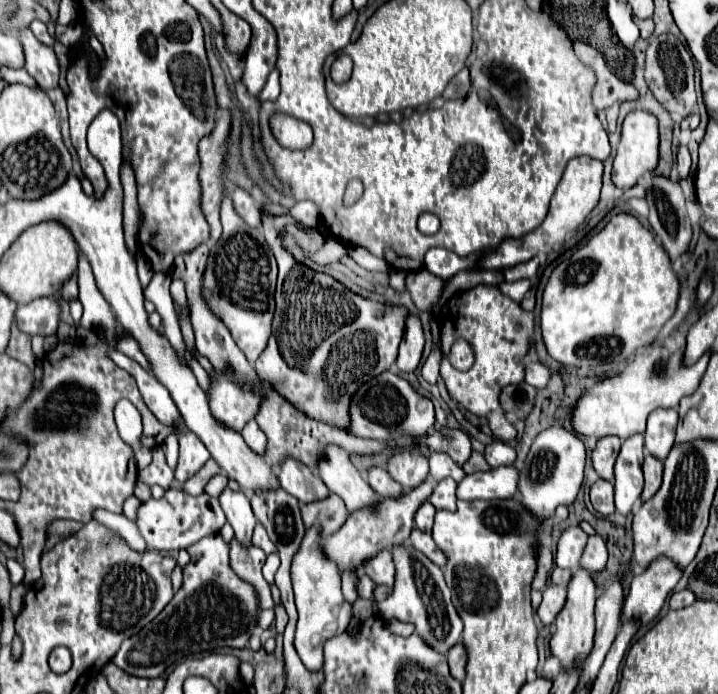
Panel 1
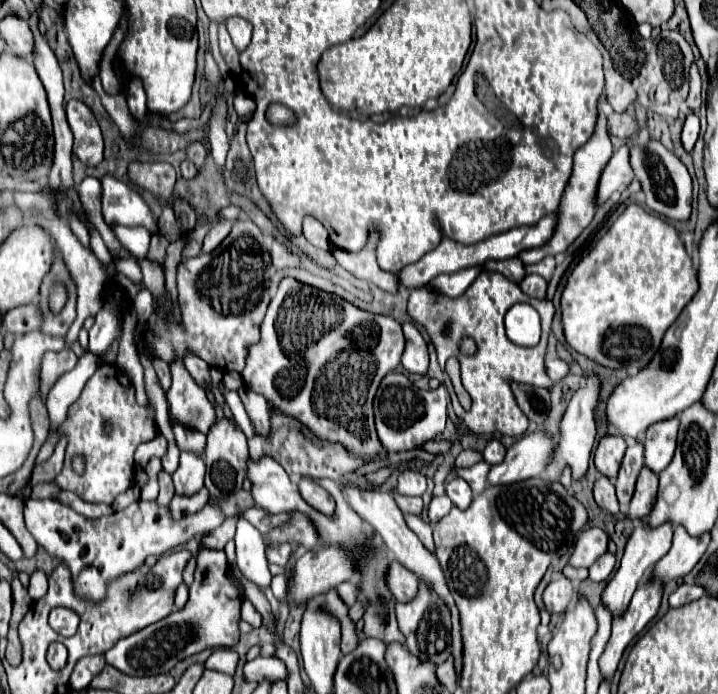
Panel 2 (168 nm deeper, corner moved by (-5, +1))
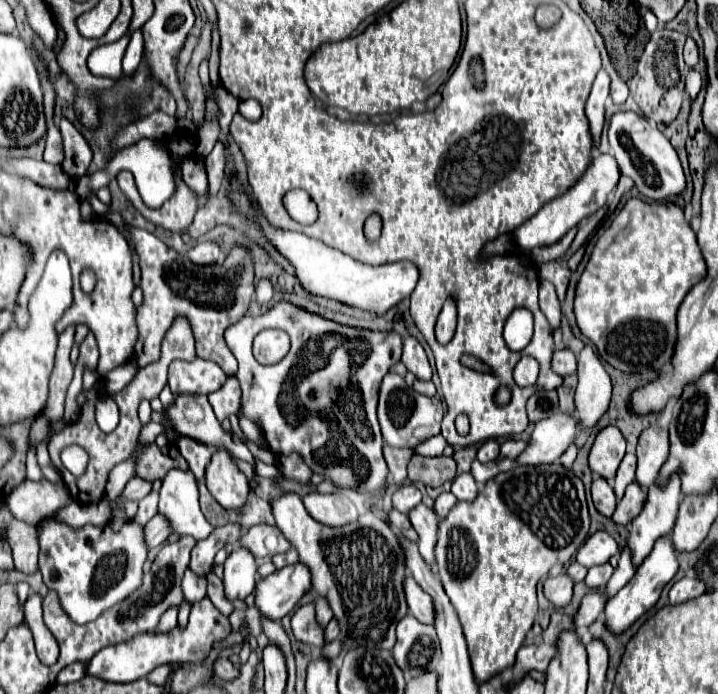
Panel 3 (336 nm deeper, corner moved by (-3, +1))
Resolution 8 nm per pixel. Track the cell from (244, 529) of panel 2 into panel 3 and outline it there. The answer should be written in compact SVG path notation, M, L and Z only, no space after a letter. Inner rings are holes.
M237 546L225 560L225 574L223 574L223 582L225 582L225 594L229 600L235 598L247 598L257 582L257 560L253 558L253 554L243 548Z

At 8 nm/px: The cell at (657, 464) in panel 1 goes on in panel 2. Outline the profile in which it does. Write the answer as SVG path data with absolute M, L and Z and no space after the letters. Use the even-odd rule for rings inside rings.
M643 468L639 478L637 478L637 486L635 486L635 494L629 502L629 510L627 510L627 518L645 518L655 504L657 498L657 474L651 472L649 468Z

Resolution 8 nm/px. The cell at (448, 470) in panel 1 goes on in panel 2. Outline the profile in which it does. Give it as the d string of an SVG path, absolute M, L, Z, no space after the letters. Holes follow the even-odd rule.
M477 462L477 464L469 466L469 468L459 468L457 472L459 472L459 476L463 476L463 480L467 480L467 484L469 484L471 490L473 490L473 494L477 496L477 494L481 494L481 492L485 490L485 486L487 486L489 468L491 468L491 464L487 464L487 462Z

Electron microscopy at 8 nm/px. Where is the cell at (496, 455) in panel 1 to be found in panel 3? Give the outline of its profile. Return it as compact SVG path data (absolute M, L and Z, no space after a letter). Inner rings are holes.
M495 440L483 442L477 452L479 462L493 462L493 460L497 460L497 456L499 456L499 444Z

